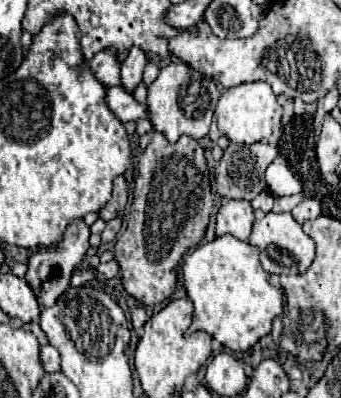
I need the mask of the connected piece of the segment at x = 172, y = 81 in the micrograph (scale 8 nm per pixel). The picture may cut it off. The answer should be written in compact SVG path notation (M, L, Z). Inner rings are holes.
M171 62L161 68L157 80L149 86L147 106L151 112L151 124L157 132L165 134L169 142L177 142L179 136L187 134L191 138L203 138L209 132L211 116L219 100L219 90L215 80L203 76L183 62Z

